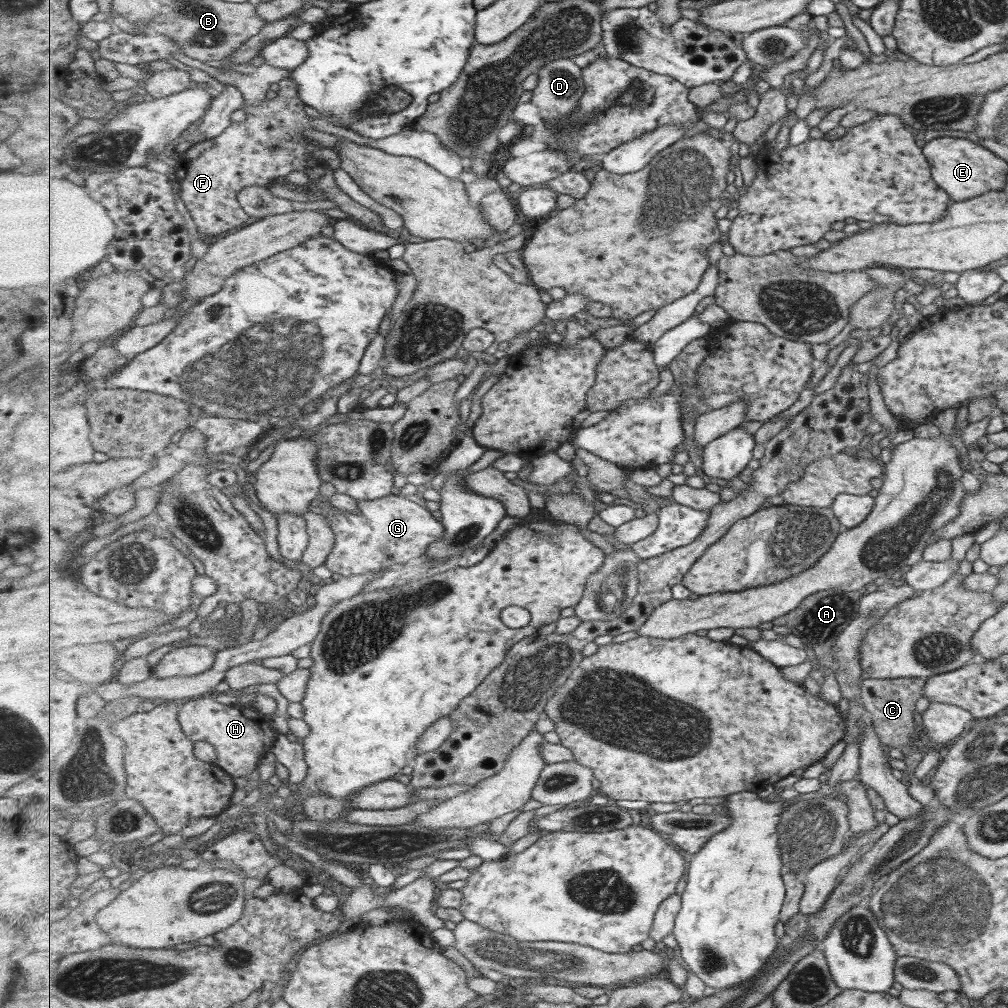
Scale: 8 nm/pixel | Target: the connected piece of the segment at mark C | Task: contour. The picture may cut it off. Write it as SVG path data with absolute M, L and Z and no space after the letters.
M921 678L865 679L860 682L859 704L866 710L866 719L872 722L883 747L887 745L899 749L901 746L910 746L910 742L917 739L913 706L917 698L922 696L924 682Z

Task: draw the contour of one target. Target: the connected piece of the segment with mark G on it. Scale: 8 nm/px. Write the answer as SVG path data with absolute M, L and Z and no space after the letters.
M394 492L382 499L358 501L359 512L342 511L328 501L321 502L317 510L323 513L335 533L335 548L327 558L326 567L341 577L377 573L401 566L409 560L427 555L431 544L446 535L446 526L431 516L431 510L411 501L409 496Z

